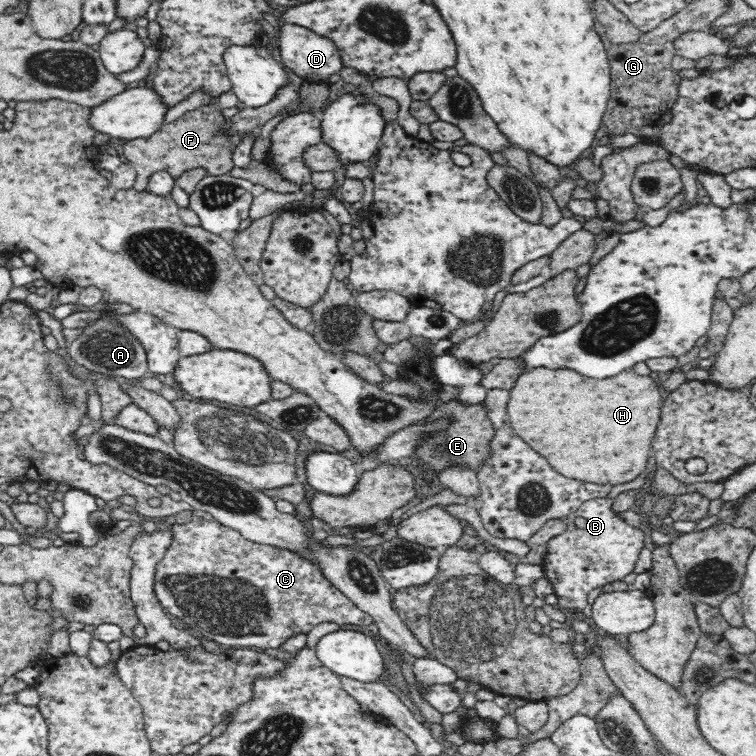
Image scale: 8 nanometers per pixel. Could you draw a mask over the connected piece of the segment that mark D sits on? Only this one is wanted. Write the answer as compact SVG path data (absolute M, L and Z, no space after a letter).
M280 24L278 34L278 50L283 64L304 80L323 82L329 80L332 74L339 74L343 67L341 55L328 37L316 34L304 26L295 24Z

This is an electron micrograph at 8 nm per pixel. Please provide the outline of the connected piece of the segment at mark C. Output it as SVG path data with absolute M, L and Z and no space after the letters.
M193 511L192 520L185 524L173 523L167 528L172 536L172 542L165 551L164 559L160 562L156 570L155 590L156 597L160 600L161 605L165 608L167 613L170 613L175 620L186 624L196 635L213 640L219 646L225 647L240 647L240 648L254 648L258 650L265 650L267 648L278 648L284 640L296 636L296 634L308 634L314 626L322 622L335 622L338 625L350 624L358 626L368 626L373 622L373 619L360 608L356 607L342 591L337 590L328 579L324 577L324 571L320 569L318 561L312 556L300 555L300 551L290 551L288 549L280 548L279 546L272 546L268 544L260 544L258 542L249 541L244 538L237 530L228 528L204 511Z

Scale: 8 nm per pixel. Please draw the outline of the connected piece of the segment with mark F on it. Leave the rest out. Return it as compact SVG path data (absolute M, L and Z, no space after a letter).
M202 106L194 111L186 112L177 120L164 123L158 132L150 138L128 140L124 144L123 159L136 168L136 178L132 188L144 191L148 178L156 170L164 170L177 179L183 172L191 168L206 168L207 174L226 175L235 167L232 160L233 150L230 150L228 140L231 136L217 136L220 126L225 124L226 118L221 116L221 107Z

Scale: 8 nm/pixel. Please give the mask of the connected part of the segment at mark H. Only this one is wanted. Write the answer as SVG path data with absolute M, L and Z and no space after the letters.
M538 367L521 374L509 390L507 416L515 434L544 456L556 472L584 482L614 486L632 482L643 474L652 448L652 436L660 424L660 406L662 396L650 374L642 376L628 369L614 378L594 380L574 370Z

